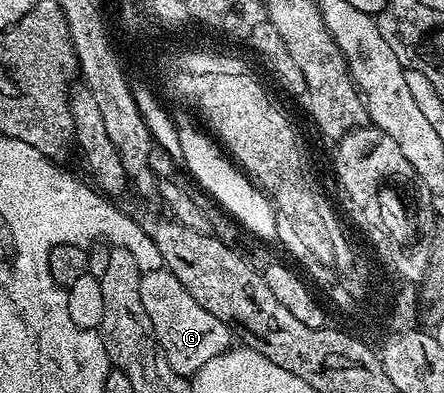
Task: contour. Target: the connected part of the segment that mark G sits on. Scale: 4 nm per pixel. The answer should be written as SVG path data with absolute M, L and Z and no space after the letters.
M143 271L140 281L140 305L144 305L144 313L148 313L148 321L152 321L155 344L161 354L168 357L168 365L176 369L176 373L192 377L212 357L223 355L232 346L232 332L225 323L220 322L204 305L196 305L196 297L176 281L171 271Z

